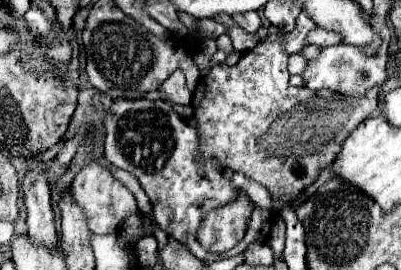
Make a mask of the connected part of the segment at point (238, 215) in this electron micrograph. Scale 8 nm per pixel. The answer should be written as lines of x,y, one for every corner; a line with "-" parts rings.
240,190
234,202
212,210
198,228
198,242
208,252
228,252
236,246
248,228
248,220
252,214
250,196

